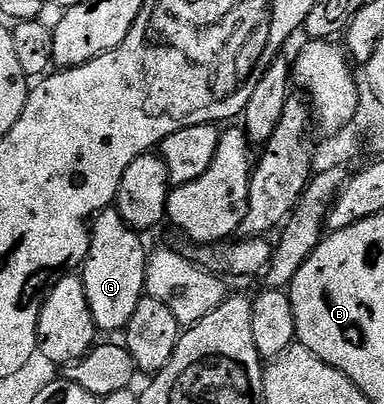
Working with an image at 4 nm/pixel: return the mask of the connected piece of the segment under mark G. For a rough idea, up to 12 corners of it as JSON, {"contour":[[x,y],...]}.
{"contour":[[116,208],[91,222],[80,271],[98,331],[124,331],[147,249]]}

